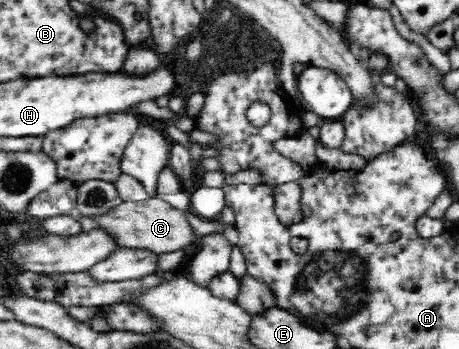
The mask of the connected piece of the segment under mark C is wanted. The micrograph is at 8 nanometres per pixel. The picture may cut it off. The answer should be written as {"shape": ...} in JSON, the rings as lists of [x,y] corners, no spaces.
{"shape":[[[155,196],[142,201],[122,202],[116,208],[101,216],[92,217],[96,225],[108,229],[114,238],[118,238],[120,247],[150,250],[156,253],[170,253],[178,249],[186,249],[192,244],[198,244],[200,237],[192,231],[190,223],[186,220],[182,210]]]}

